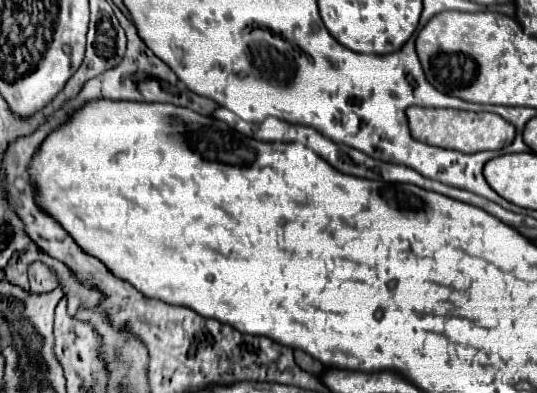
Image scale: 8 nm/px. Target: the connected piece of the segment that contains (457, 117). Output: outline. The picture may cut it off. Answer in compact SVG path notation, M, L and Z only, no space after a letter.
M410 106L406 110L408 128L414 140L426 142L430 146L440 148L452 148L458 152L482 152L482 150L502 150L504 146L512 144L516 130L510 122L506 122L498 114L488 112L462 112L462 110L450 110L450 108L418 108Z

